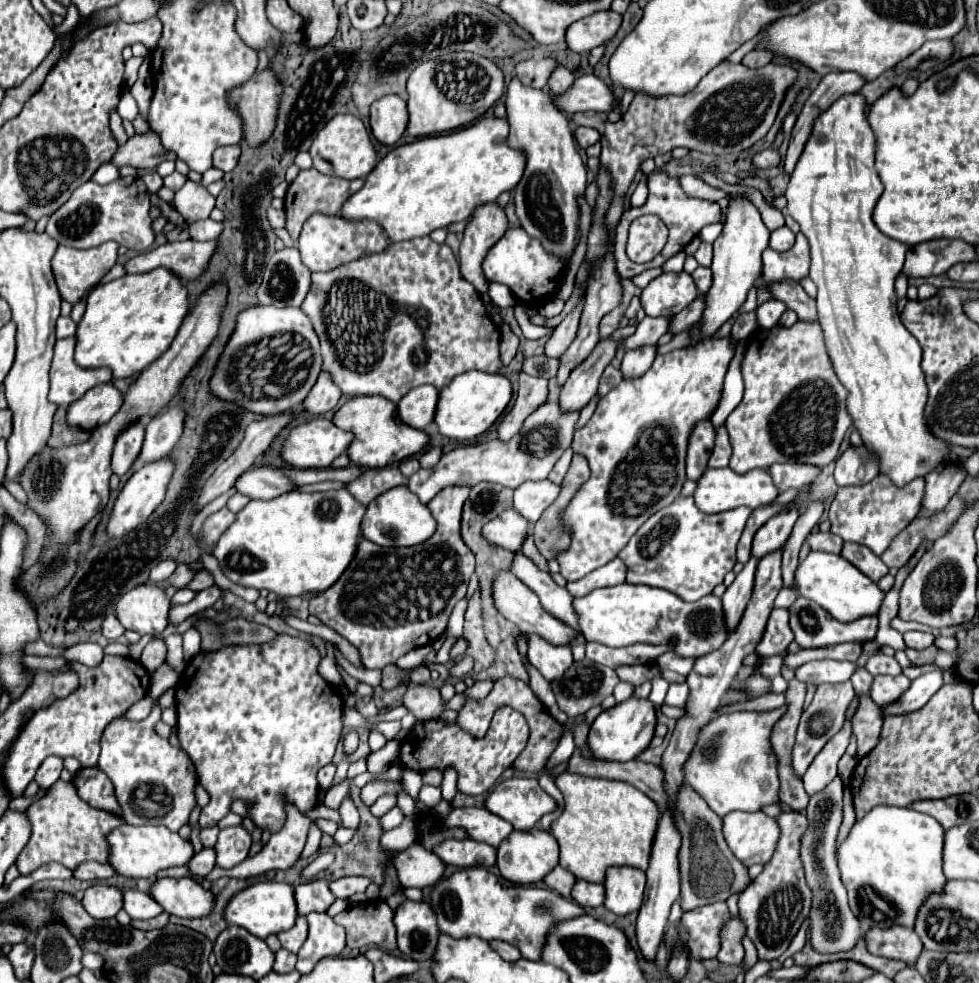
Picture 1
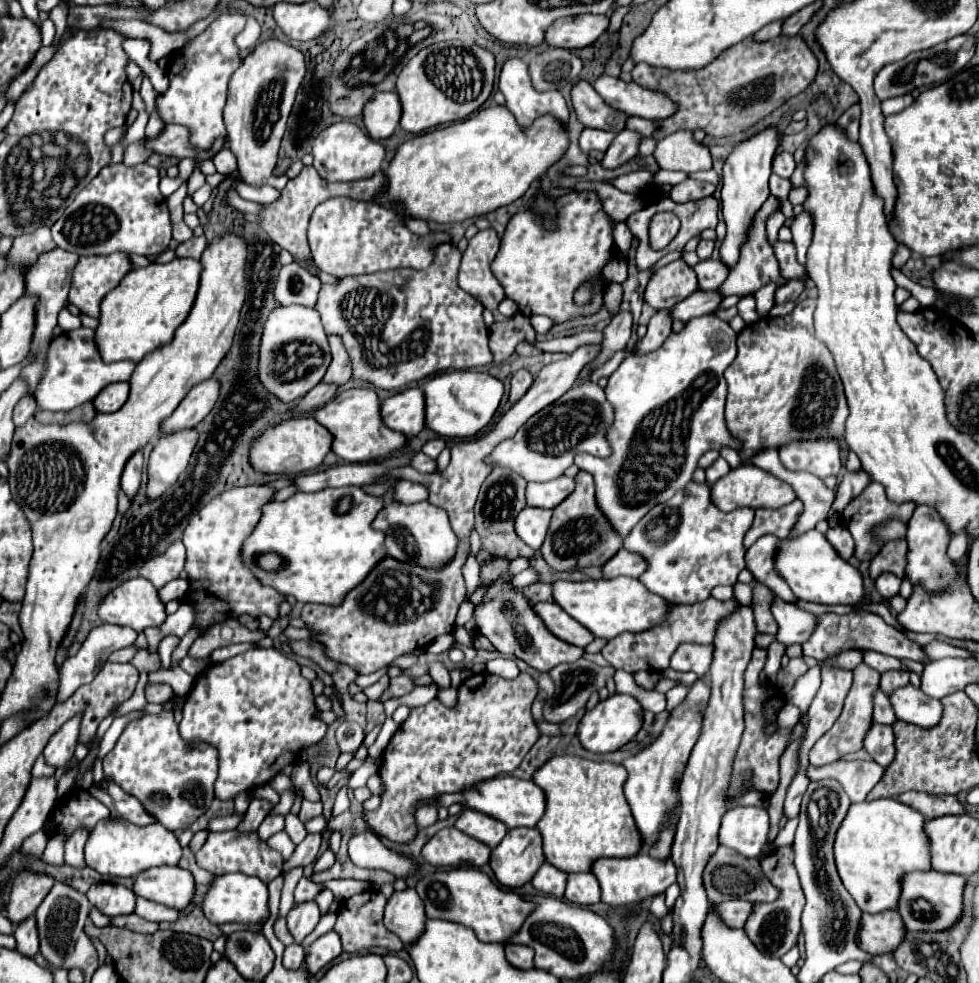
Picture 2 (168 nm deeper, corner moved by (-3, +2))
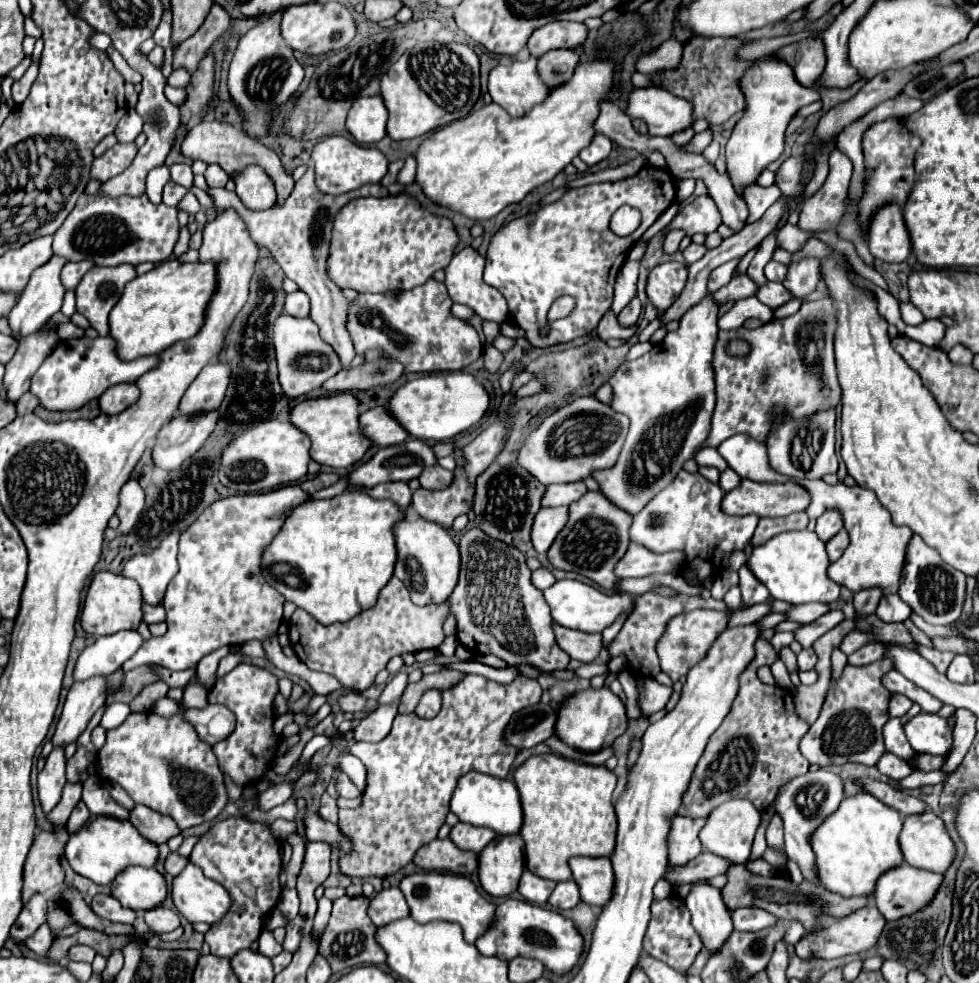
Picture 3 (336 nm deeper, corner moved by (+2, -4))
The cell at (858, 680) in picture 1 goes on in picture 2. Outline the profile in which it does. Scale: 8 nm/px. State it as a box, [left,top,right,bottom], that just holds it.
[873,689,897,725]

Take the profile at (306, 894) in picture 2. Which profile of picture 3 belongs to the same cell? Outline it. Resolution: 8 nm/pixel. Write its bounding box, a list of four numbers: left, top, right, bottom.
[276,889,300,919]

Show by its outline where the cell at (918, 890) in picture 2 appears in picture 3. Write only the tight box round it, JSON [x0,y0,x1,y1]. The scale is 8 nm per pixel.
[874,865,942,921]

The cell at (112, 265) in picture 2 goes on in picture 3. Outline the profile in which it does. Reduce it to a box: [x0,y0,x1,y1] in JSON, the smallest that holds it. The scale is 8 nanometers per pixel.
[76,263,136,337]

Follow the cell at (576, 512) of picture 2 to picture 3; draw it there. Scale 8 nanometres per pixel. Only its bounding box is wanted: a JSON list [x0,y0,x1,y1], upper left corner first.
[546,491,632,589]

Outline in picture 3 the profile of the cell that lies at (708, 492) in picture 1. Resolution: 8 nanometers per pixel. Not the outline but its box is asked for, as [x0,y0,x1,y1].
[722,479,808,517]

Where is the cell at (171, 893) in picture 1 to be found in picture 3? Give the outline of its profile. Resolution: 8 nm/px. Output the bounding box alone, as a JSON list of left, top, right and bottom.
[112,867,168,911]

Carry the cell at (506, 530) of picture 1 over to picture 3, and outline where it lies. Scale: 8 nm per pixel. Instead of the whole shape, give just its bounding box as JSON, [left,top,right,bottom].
[532,507,568,553]

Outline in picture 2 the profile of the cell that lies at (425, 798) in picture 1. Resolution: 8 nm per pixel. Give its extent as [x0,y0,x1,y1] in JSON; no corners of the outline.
[439,775,545,829]

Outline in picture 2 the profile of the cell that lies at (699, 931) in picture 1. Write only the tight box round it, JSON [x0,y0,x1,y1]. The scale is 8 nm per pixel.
[717,899,753,927]

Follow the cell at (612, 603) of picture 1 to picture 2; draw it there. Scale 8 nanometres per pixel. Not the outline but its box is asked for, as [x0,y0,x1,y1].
[551,577,667,639]

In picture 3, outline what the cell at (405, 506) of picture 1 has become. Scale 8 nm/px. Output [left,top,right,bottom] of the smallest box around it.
[394,517,460,605]

